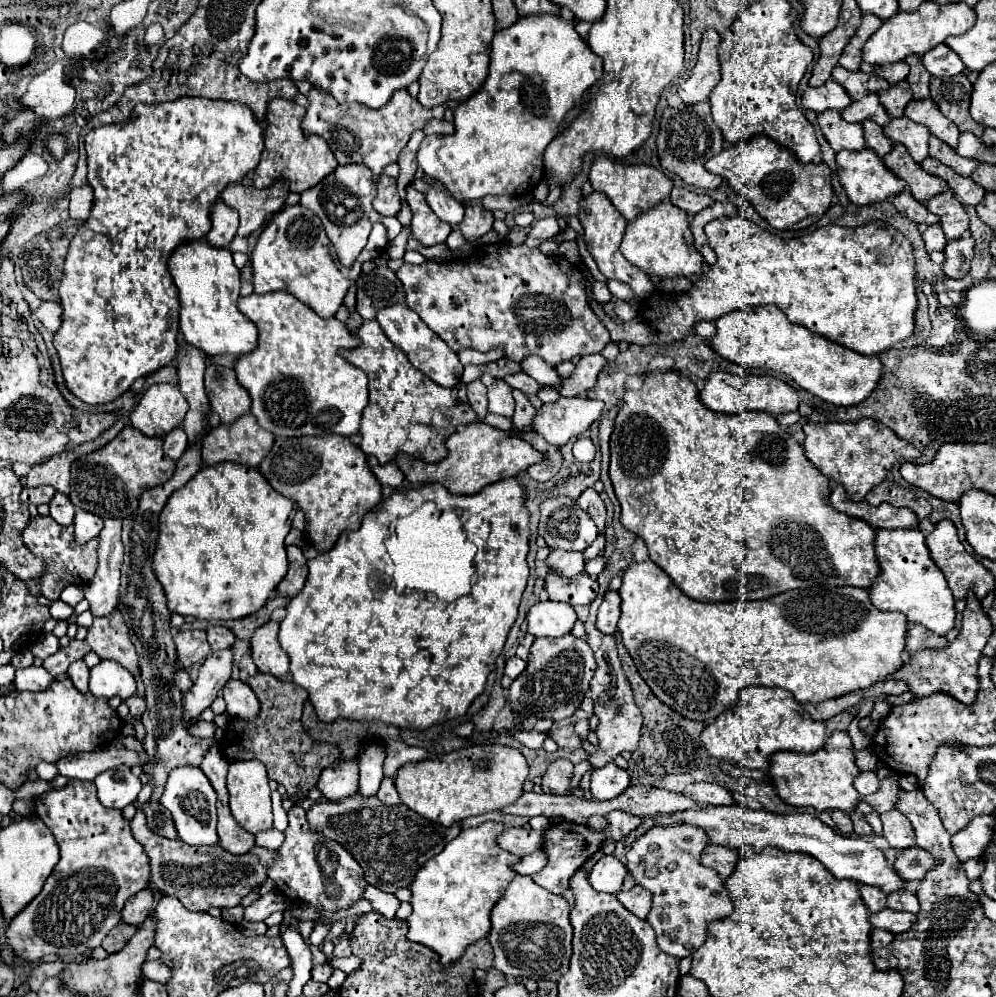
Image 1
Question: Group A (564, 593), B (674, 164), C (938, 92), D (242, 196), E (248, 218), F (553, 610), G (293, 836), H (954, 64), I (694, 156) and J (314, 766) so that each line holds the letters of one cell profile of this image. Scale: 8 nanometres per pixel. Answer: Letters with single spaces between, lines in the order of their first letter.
A
B I
C
D E
F
G
H
J

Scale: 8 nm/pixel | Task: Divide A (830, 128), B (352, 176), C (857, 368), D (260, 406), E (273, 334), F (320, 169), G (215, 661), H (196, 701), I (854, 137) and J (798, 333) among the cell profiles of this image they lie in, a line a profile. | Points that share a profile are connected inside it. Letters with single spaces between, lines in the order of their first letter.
A I
B
C J
D E
F
G H

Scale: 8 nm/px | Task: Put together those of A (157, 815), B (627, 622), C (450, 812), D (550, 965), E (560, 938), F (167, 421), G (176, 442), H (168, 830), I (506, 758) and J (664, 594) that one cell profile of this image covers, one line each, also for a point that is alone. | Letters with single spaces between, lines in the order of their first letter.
A H
B J
C I
D E
F
G

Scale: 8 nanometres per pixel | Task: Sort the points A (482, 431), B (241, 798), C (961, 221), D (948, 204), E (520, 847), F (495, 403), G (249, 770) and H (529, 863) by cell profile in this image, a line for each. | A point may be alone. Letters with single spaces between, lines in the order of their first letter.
A
B G
C D
E
F
H

